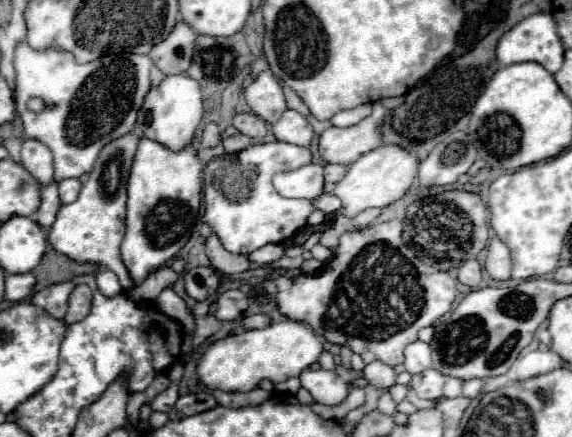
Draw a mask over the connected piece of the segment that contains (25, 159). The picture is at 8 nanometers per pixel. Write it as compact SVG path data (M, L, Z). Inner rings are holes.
M24 140L24 144L22 144L22 166L34 176L34 180L40 186L48 186L50 182L54 182L52 154L42 142Z

